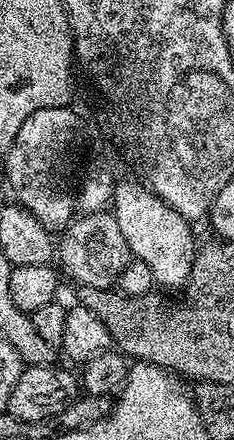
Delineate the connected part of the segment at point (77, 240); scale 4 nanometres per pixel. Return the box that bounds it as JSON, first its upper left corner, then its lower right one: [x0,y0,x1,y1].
[57,212,133,290]

